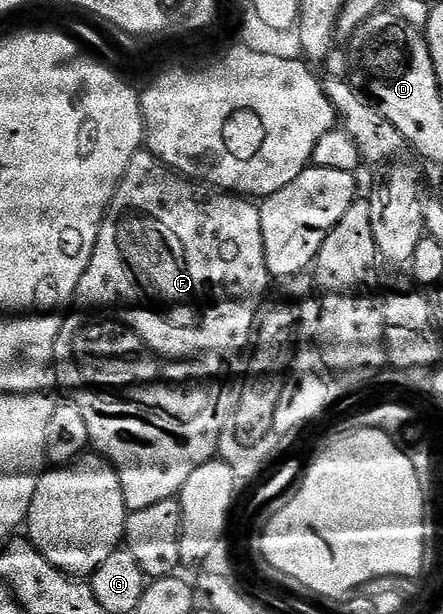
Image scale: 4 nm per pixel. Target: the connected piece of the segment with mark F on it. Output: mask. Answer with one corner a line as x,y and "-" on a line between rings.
148,150
134,154
105,212
95,250
91,254
91,262
83,278
79,278
75,307
62,319
59,338
53,351
56,387
62,388
69,395
66,397
75,406
79,406
80,412
83,413
92,451
96,455
104,456
119,474
119,482
123,486
123,502
129,512
147,510
147,506
155,506
155,502
174,499
180,493
183,482
191,478
191,473
199,470
203,462
218,455
221,431
233,408
233,393
239,380
243,353
248,349
250,339
254,335
255,321
262,307
261,299
264,298
265,287
269,283
271,277
263,254
261,209
252,199
214,190
204,183
183,176
166,166
158,156

